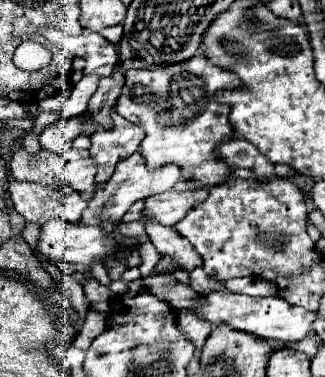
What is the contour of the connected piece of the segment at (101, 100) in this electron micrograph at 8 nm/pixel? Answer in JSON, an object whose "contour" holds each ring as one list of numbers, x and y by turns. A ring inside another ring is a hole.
{"contour":[[121,63,115,67,113,75,109,77,103,77,99,81,99,87,95,91,95,95,91,97,89,105,91,105,91,117,103,125,103,127,111,127,111,117,109,117,109,111,111,107,117,103,117,97,119,97,119,91,125,83,125,77,123,77,123,69,121,69]]}

